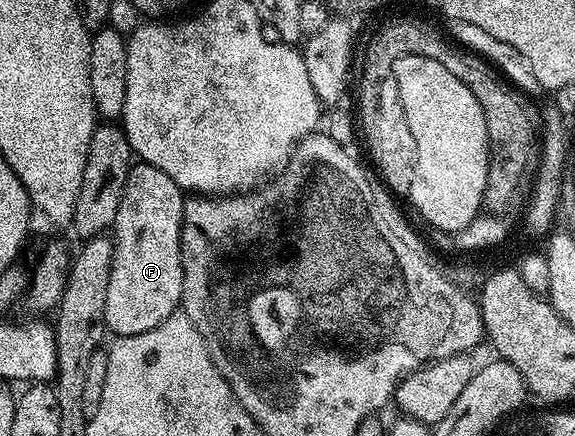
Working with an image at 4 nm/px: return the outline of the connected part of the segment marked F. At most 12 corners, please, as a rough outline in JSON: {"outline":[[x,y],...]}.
{"outline":[[130,166],[111,228],[105,326],[180,308],[180,185]]}

